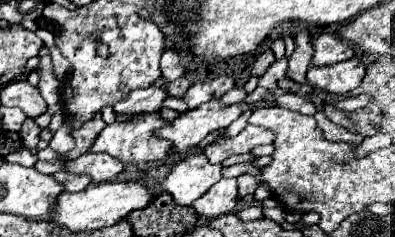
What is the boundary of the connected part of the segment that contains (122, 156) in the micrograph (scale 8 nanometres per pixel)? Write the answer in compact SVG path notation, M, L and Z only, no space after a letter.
M148 113L148 115L134 115L126 121L114 121L112 125L106 125L102 133L96 137L94 145L88 149L88 153L108 153L116 159L120 159L126 165L146 165L146 163L158 163L168 157L170 143L164 139L158 139L154 129L164 127L166 121L160 119L158 113Z

